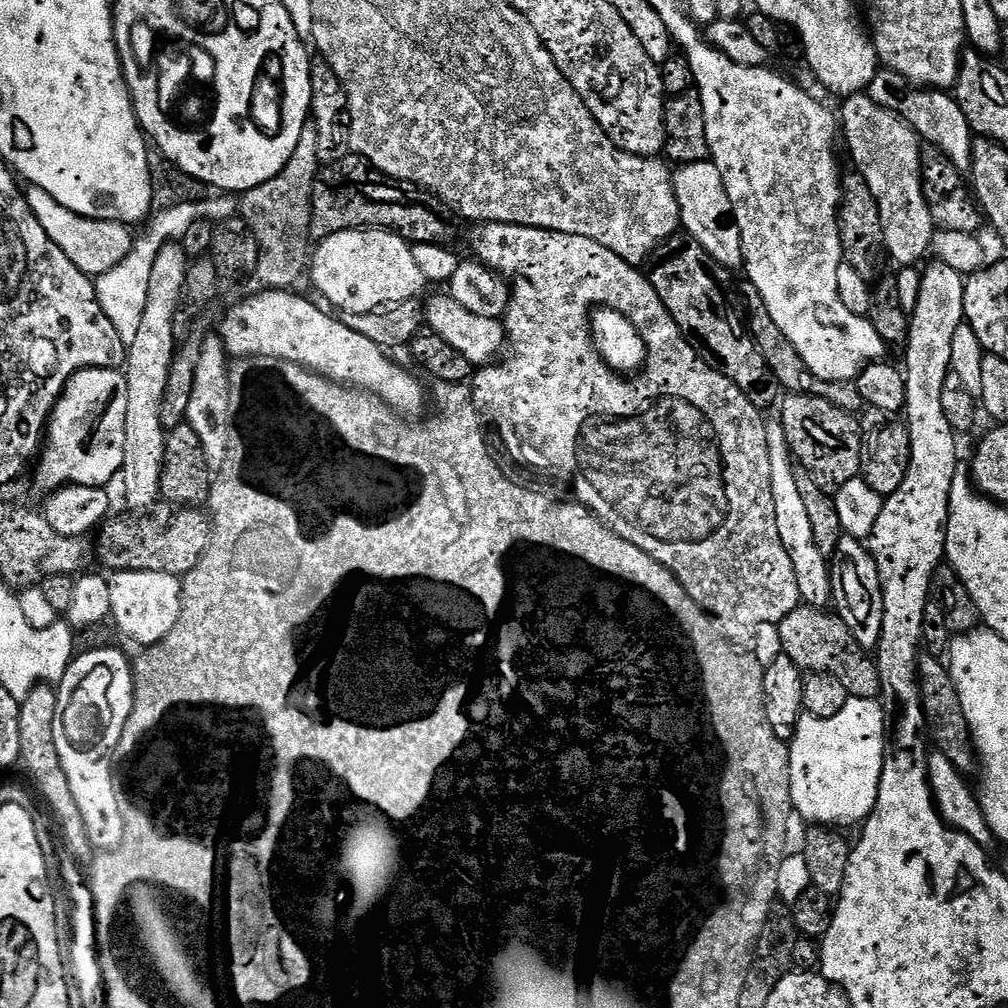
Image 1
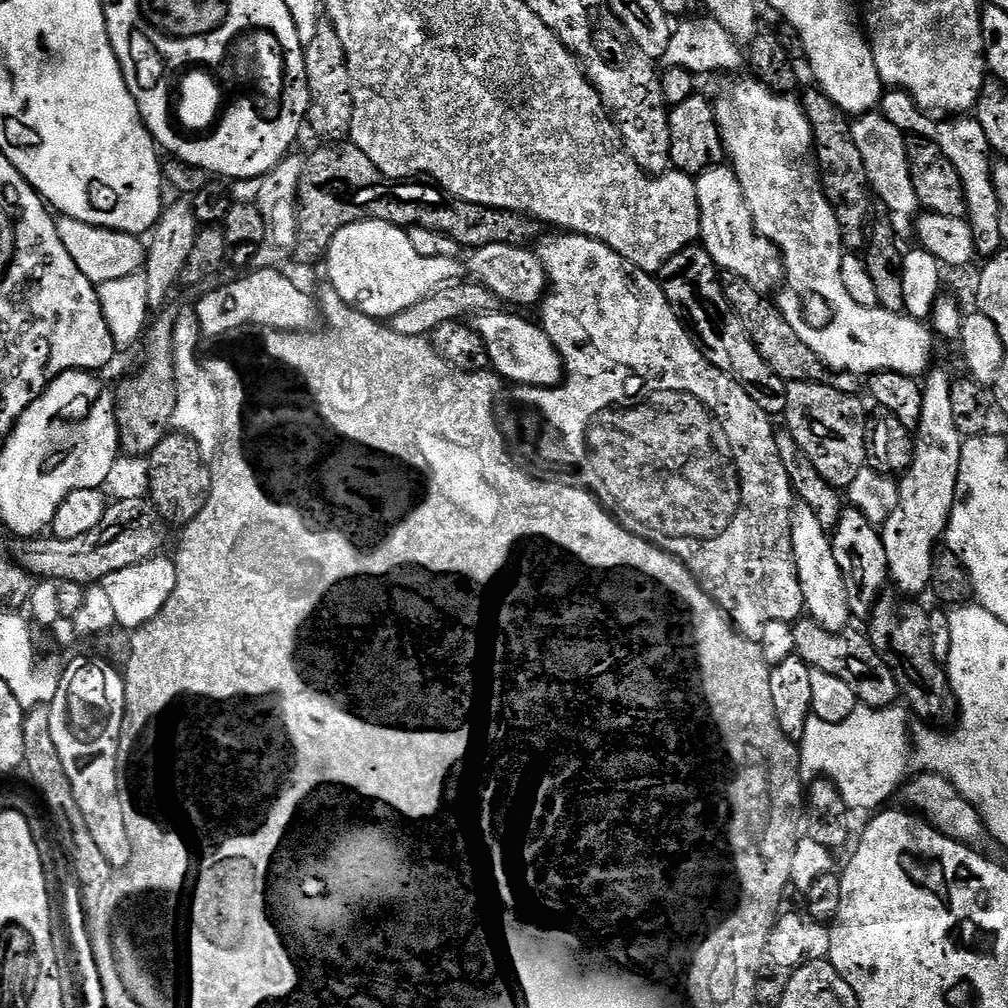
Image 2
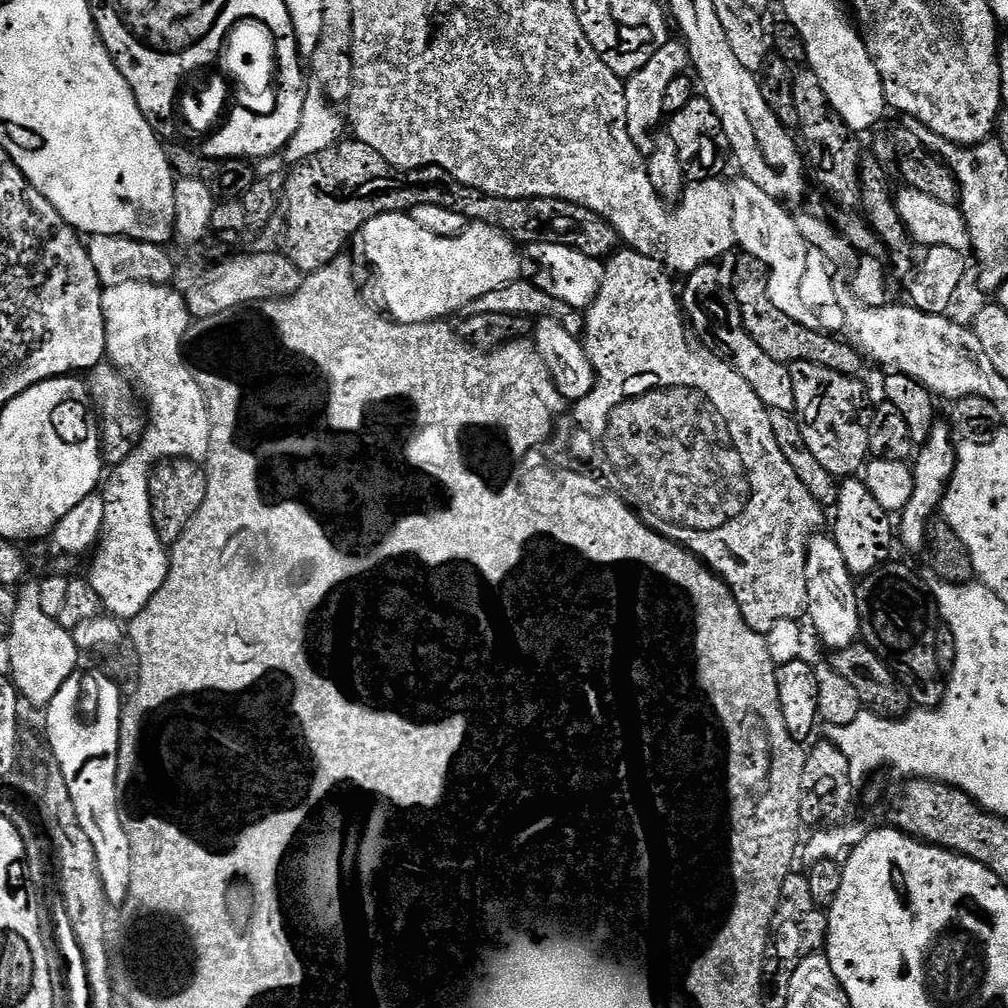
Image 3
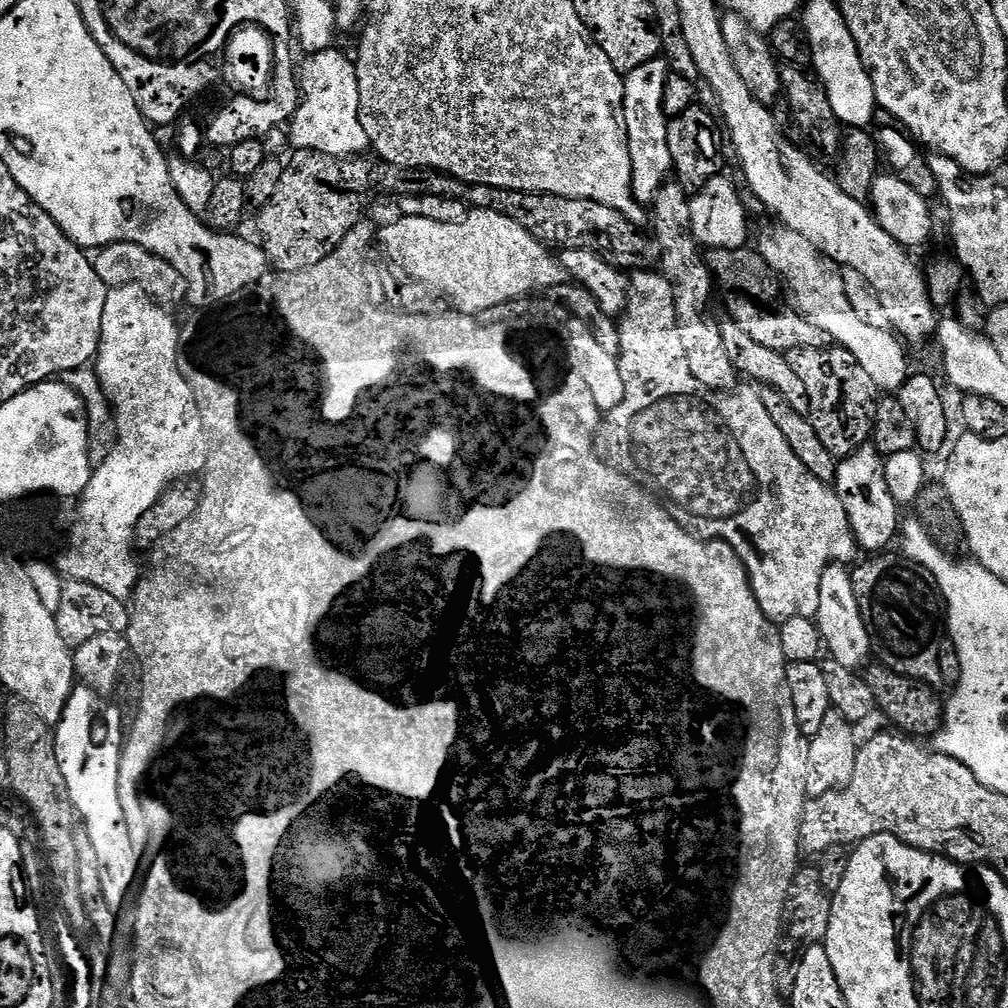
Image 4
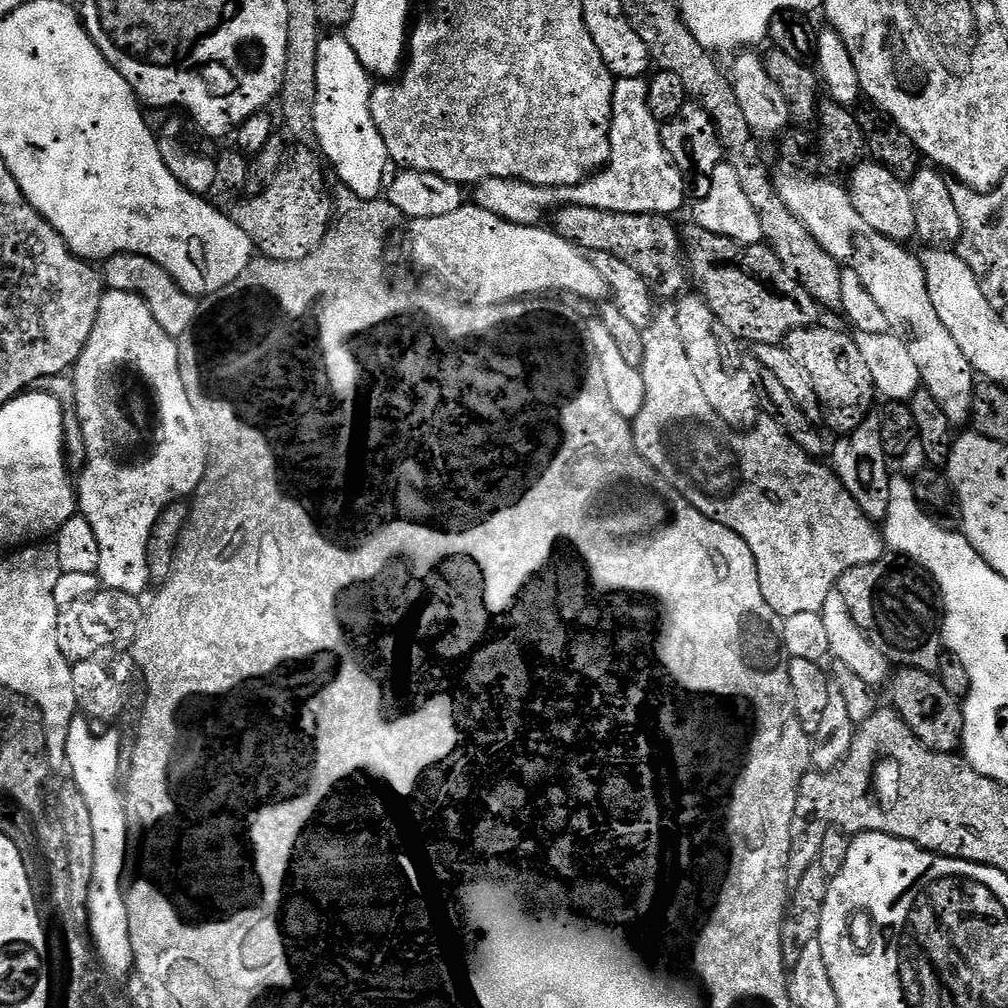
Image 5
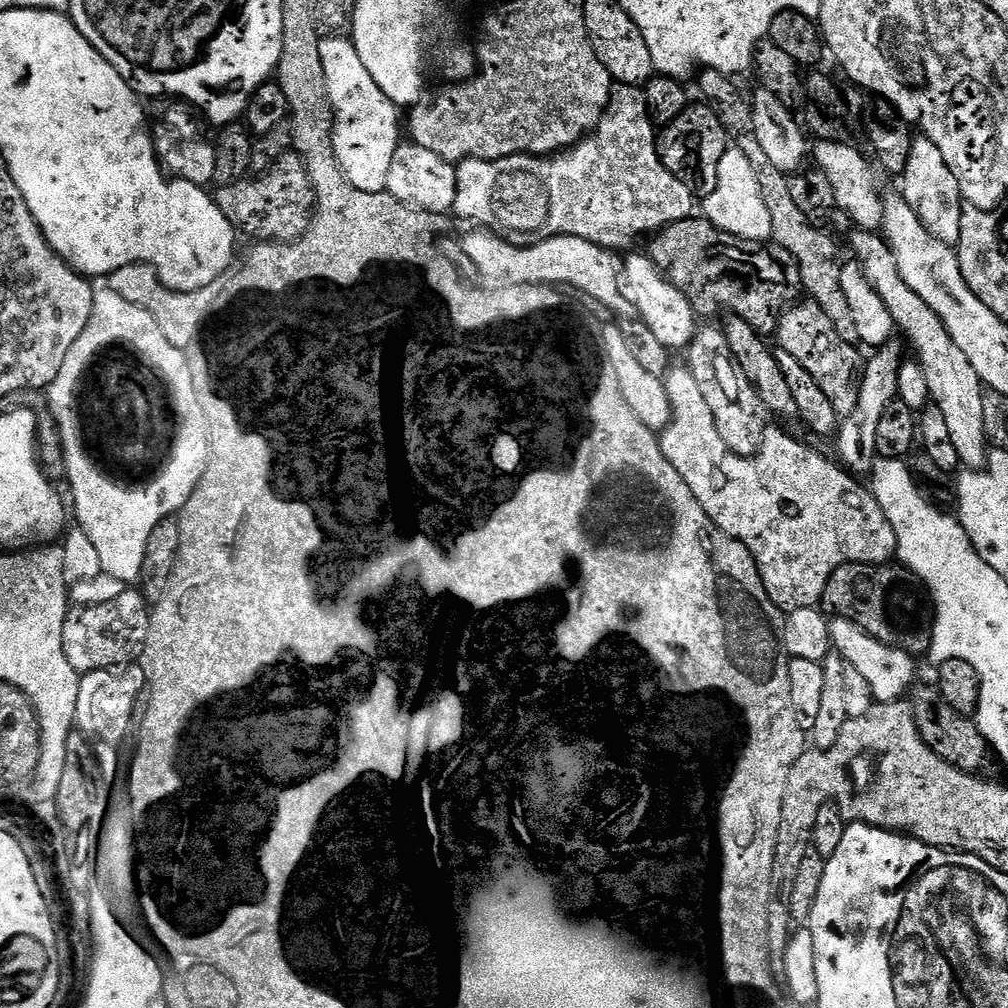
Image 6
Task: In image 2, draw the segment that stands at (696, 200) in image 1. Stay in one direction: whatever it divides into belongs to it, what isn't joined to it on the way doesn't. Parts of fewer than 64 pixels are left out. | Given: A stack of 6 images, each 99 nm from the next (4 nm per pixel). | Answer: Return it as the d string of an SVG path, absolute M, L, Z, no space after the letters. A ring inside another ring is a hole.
M717 166L701 172L695 179L700 216L700 244L714 259L717 269L744 280L762 294L771 290L781 273L780 254L753 226L753 216L745 204L741 183L731 167Z

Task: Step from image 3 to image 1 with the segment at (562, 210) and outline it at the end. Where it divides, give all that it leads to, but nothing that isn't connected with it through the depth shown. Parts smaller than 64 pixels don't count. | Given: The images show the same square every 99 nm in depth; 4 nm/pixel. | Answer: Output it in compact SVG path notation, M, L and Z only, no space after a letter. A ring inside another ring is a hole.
M355 154L323 165L313 183L310 236L316 242L339 232L383 228L412 244L438 244L451 238L452 220L452 209L433 192L419 188L409 180L387 176L369 160Z

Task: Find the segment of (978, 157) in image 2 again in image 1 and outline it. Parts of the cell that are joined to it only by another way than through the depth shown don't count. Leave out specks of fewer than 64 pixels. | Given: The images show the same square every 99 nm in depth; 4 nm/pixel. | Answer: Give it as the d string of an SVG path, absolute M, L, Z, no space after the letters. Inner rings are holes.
M877 70L866 94L878 102L878 106L886 106L886 110L896 112L920 135L924 144L933 144L958 166L965 174L972 170L972 145L974 133L970 122L966 122L966 114L962 114L962 106L958 106L955 95L948 90L921 88L907 80L902 74L887 70Z

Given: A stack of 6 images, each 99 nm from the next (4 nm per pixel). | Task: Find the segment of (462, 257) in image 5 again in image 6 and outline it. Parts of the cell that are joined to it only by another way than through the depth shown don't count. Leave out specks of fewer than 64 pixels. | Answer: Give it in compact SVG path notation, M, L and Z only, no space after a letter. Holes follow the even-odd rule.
M472 230L464 240L464 252L468 260L480 272L488 276L497 276L497 281L509 284L551 284L581 288L592 300L597 300L604 308L617 312L620 318L633 315L634 305L626 295L622 283L622 264L615 260L607 248L598 246L586 238L577 236L555 236L549 240L537 240L536 243L521 246L515 242L503 240L501 236L487 230Z

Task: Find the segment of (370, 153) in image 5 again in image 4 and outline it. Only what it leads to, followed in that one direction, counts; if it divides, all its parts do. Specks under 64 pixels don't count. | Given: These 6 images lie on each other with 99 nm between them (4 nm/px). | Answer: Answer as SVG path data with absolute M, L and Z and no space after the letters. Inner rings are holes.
M333 46L305 55L304 65L299 65L298 87L301 97L290 121L291 147L318 150L322 154L341 158L356 158L367 153L370 145L358 114L356 65L351 55L347 56L338 49L339 47Z

